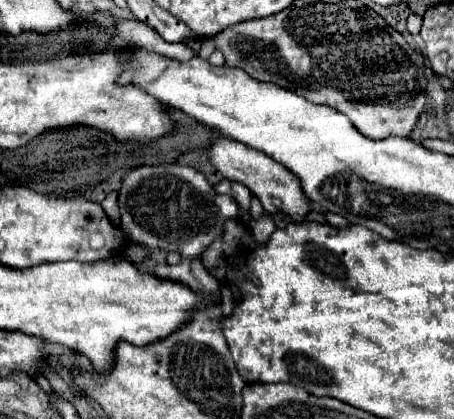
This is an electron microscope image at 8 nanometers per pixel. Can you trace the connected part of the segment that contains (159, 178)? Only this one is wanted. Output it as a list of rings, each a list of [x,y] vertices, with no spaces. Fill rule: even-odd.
[[[182,164],[138,166],[122,178],[118,190],[122,232],[128,240],[148,248],[178,252],[182,258],[202,258],[206,248],[224,236],[224,222],[238,220],[238,204],[232,196],[214,192],[208,178]]]

